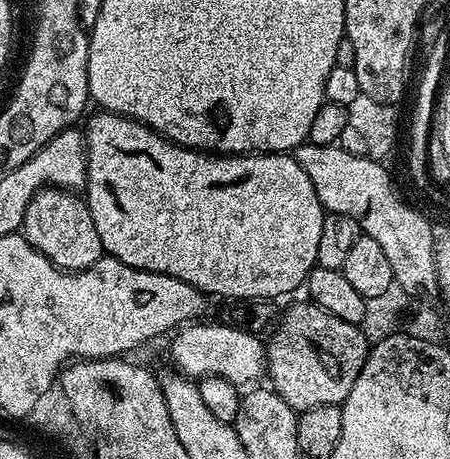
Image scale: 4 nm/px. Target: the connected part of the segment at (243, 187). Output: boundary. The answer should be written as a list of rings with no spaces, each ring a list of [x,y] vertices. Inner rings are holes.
[[[98,111],[95,114],[95,117],[90,122],[87,120],[84,125],[86,139],[84,200],[90,209],[92,223],[96,223],[96,232],[100,235],[102,248],[109,256],[128,263],[128,267],[172,275],[211,298],[232,297],[230,299],[235,302],[279,299],[278,297],[284,296],[285,293],[290,293],[293,289],[301,290],[305,286],[307,277],[318,264],[320,231],[323,230],[327,214],[316,195],[316,187],[312,187],[312,179],[304,175],[304,167],[300,167],[300,163],[296,163],[296,159],[290,153],[219,155],[201,149],[188,149],[185,145],[178,145],[167,137],[161,137],[155,129],[150,129],[133,117],[122,117],[118,113],[105,111]]]

